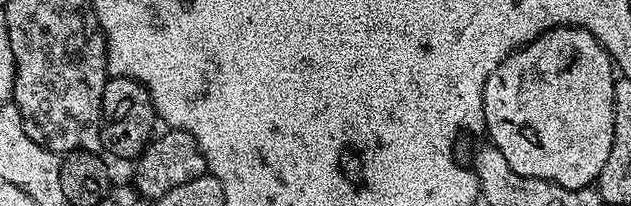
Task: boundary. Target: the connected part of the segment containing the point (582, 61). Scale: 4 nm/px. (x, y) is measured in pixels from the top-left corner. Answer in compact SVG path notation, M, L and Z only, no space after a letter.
M555 26L552 30L546 30L544 34L534 38L532 42L524 43L513 51L491 76L485 85L485 130L489 134L488 141L503 152L503 160L511 164L515 172L519 172L525 178L538 178L559 184L563 188L583 188L596 183L597 177L603 172L603 164L607 164L607 156L611 153L611 140L613 139L613 83L615 81L615 67L613 60L595 36L587 28L579 26Z

